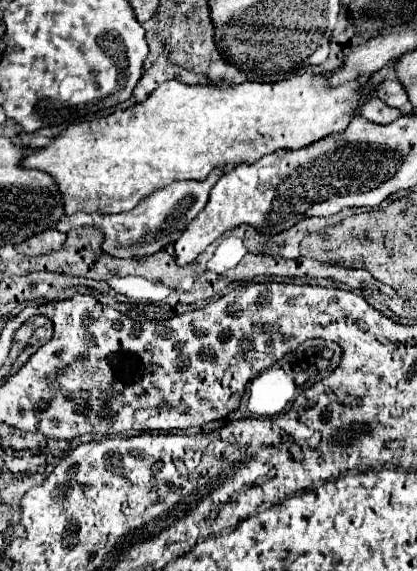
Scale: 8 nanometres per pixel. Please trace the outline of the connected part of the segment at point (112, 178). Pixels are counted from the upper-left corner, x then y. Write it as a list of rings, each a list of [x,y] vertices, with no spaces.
[[[323,75],[289,77],[289,79],[283,79],[283,81],[277,81],[277,83],[251,83],[251,81],[247,81],[247,83],[229,87],[229,89],[217,89],[217,87],[211,87],[211,85],[185,85],[185,83],[179,83],[179,81],[173,79],[173,81],[161,83],[145,101],[137,103],[137,107],[121,109],[121,111],[115,111],[115,113],[111,113],[111,115],[107,115],[103,119],[93,119],[93,121],[85,121],[85,123],[79,123],[79,125],[67,127],[67,131],[55,135],[47,147],[31,151],[23,159],[21,165],[29,167],[29,169],[45,171],[45,173],[49,173],[55,179],[55,183],[57,183],[57,187],[59,187],[59,191],[63,195],[65,215],[73,215],[77,211],[85,211],[85,213],[93,213],[93,211],[101,211],[101,213],[123,213],[123,211],[133,209],[143,197],[151,195],[153,191],[157,191],[161,187],[167,187],[171,181],[179,181],[179,179],[197,179],[197,181],[201,181],[201,179],[207,179],[207,175],[211,173],[211,169],[217,167],[217,165],[255,163],[263,155],[273,153],[277,149],[299,149],[299,147],[305,147],[305,145],[311,145],[311,143],[319,141],[321,137],[331,135],[331,133],[345,131],[345,127],[349,125],[351,115],[357,113],[357,103],[363,97],[361,95],[363,89],[365,89],[365,85],[359,83],[359,81],[351,81],[351,83],[343,83],[339,87],[331,87]]]

